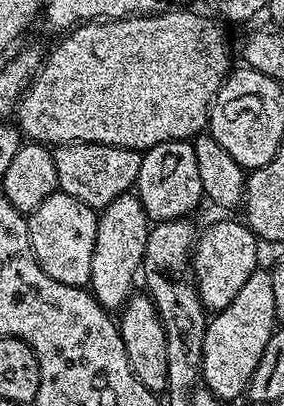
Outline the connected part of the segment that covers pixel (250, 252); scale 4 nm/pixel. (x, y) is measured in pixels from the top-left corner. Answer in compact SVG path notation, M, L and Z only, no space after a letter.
M241 220L214 221L206 230L197 234L192 254L194 284L198 286L198 294L207 310L217 311L228 307L236 295L240 295L240 287L248 280L254 270L259 268L259 238Z

